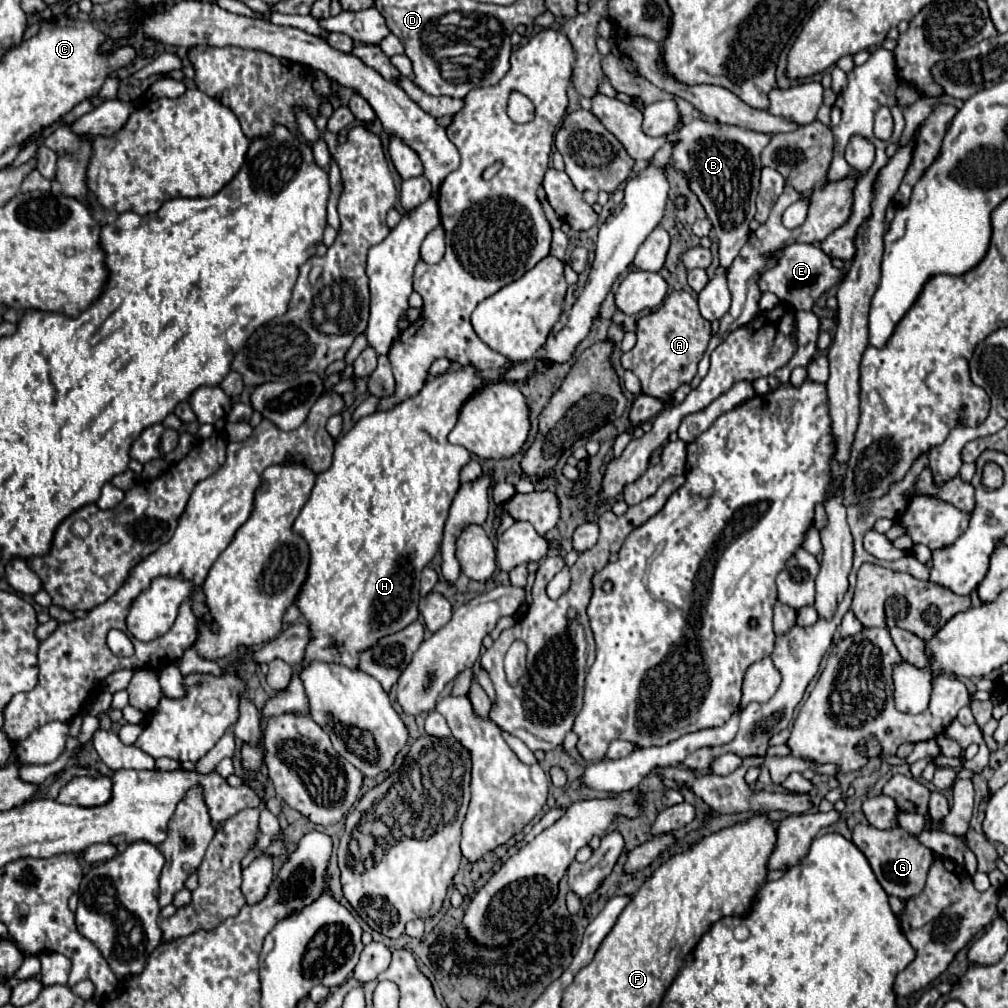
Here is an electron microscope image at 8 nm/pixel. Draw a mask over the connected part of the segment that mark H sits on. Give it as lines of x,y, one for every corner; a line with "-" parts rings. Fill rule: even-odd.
467,365
463,369
457,369
457,371
437,375
437,377
433,377
433,379
429,379
425,383
425,387
423,387
423,391
419,395
395,405
389,411
377,411
373,415
367,415
367,417
359,419
353,425
353,429
335,443
335,453
333,453
331,467
325,473
317,475
311,497
309,497
309,501
305,503
305,507
301,509
299,517
293,523
293,531
297,535
305,537
305,541
309,543
309,573
307,573
307,579
303,581
303,585
301,585
301,589
299,589
297,597
295,597
297,609
301,611
301,615
309,623
309,645
305,649
305,657
301,661
301,667
309,665
311,661
325,661
325,663
333,661
333,663
341,663
341,665
345,665
349,669
359,669
359,653
361,651
371,649
381,637
405,629
409,623
413,623
419,617
419,611
417,611
419,575
421,575
423,567
439,551
439,545
441,545
441,539
443,539
443,527
445,527
445,521
447,521
447,513
449,513
451,501
453,501
453,497
455,497
455,493
459,489
459,471
469,461
469,451
465,447
451,445
447,441
447,433
457,423
457,415
459,415
461,405
481,385
483,385
483,377
477,375
477,371
471,365

